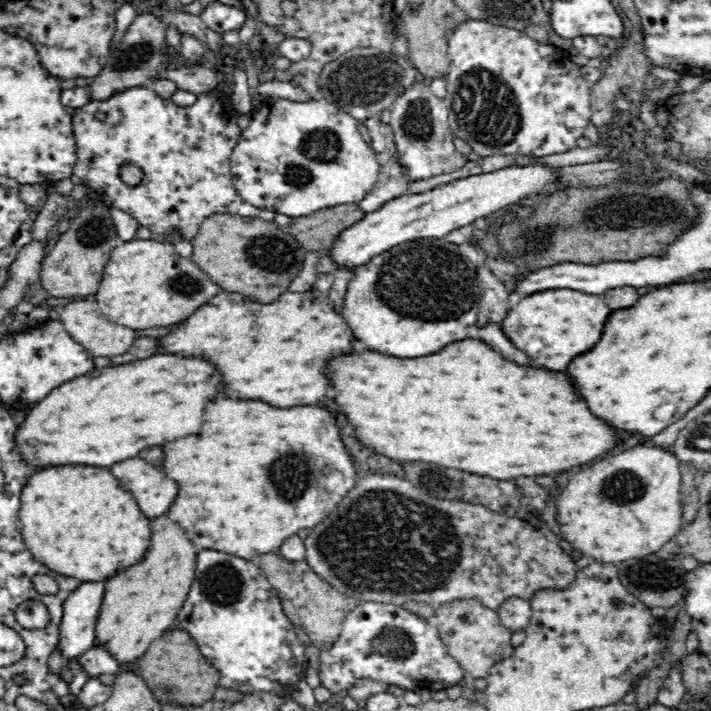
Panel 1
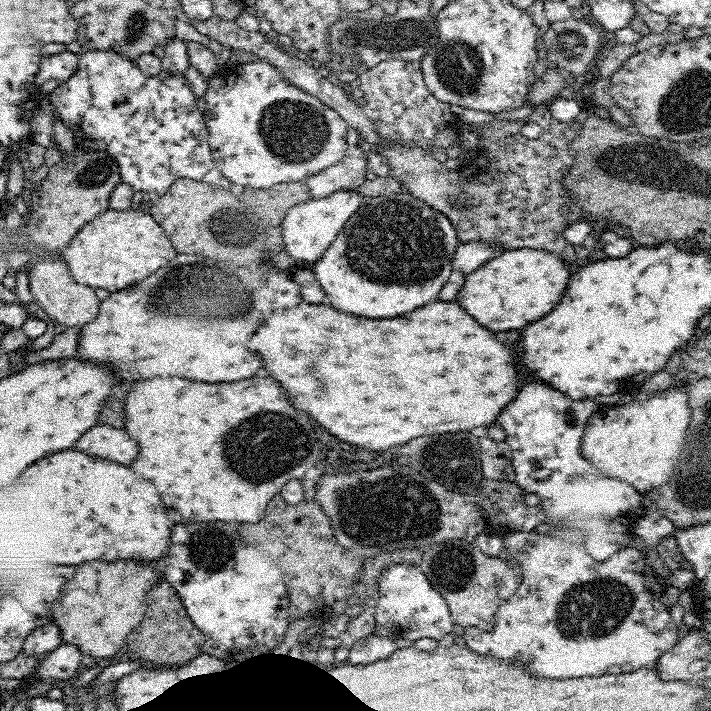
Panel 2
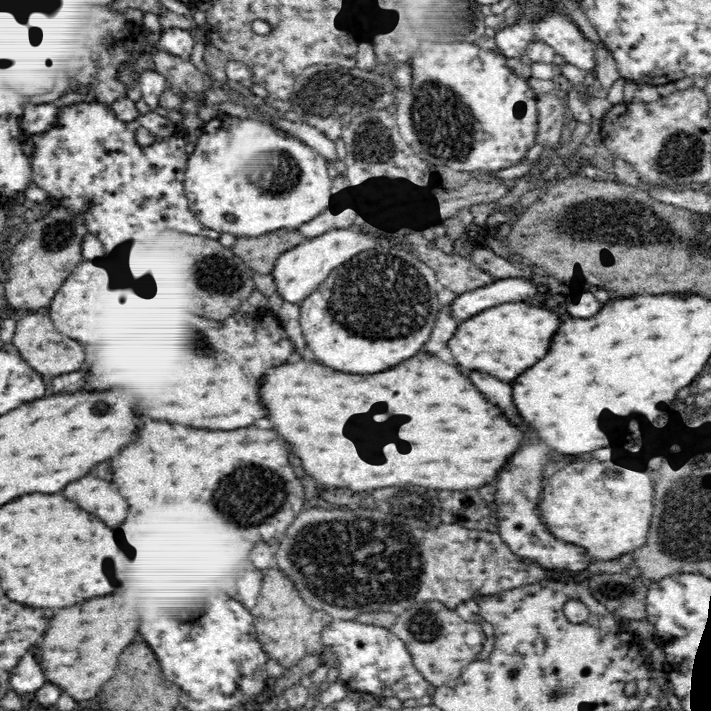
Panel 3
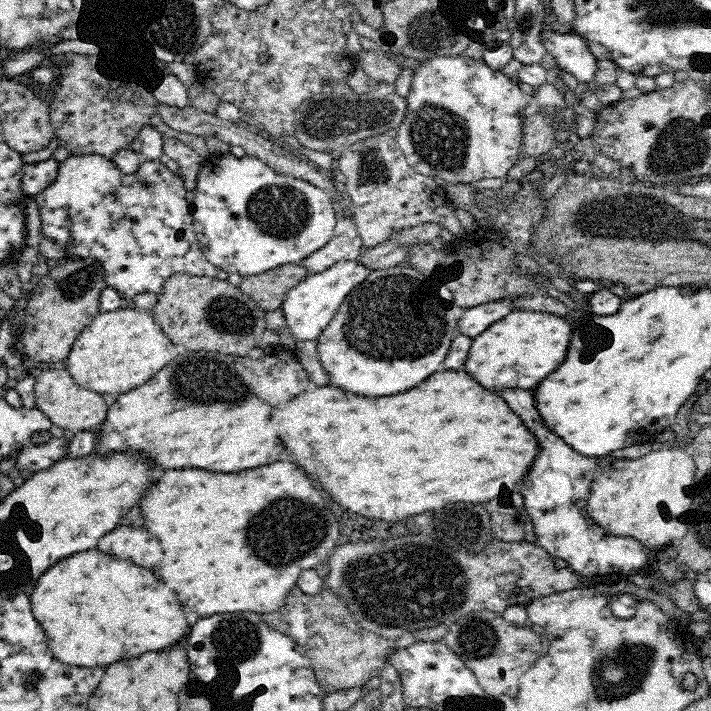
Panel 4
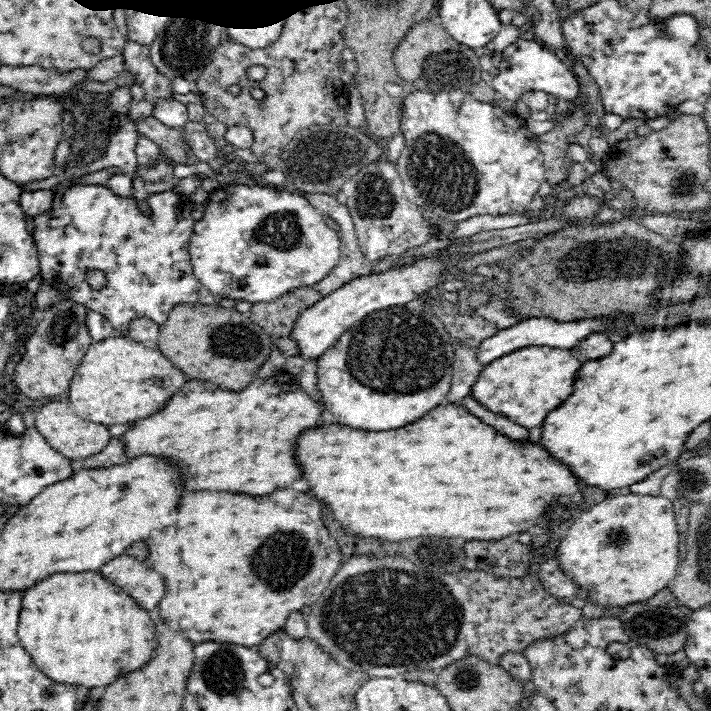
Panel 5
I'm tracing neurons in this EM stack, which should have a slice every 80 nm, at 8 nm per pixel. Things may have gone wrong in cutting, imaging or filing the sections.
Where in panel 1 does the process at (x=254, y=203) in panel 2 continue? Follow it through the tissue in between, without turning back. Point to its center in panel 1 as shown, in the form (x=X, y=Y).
(x=319, y=232)

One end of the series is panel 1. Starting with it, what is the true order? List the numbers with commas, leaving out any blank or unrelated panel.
1, 5, 3, 4, 2

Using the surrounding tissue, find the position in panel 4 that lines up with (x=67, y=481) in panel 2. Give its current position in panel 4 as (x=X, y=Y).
(x=86, y=584)

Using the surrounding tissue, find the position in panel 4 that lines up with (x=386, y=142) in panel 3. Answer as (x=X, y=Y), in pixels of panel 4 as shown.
(x=387, y=164)

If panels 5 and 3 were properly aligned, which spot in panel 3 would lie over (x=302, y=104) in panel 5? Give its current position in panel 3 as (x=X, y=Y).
(x=309, y=43)

